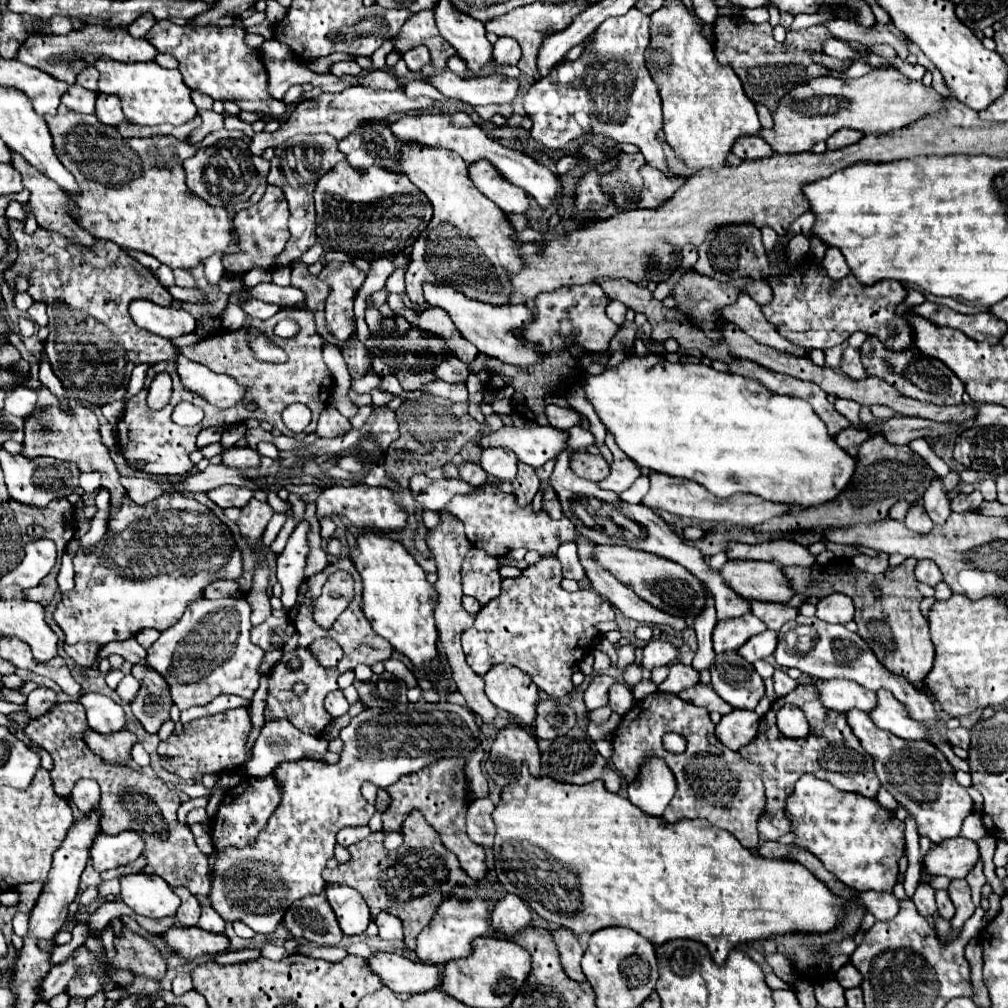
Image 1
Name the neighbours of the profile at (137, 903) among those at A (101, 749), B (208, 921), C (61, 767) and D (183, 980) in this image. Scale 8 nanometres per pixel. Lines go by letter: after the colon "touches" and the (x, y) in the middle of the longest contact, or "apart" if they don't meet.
A: apart
B: apart
C: touches (158, 876)
D: apart

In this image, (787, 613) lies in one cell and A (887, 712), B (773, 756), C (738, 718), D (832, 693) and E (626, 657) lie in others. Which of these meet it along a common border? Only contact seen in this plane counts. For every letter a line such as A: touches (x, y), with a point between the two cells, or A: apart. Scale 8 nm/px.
A: apart
B: apart
C: apart
D: apart
E: apart

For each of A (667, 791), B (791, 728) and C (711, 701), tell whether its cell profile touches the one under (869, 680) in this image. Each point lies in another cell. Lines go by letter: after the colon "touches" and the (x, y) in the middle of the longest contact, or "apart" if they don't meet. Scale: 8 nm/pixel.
A: apart
B: apart
C: apart

